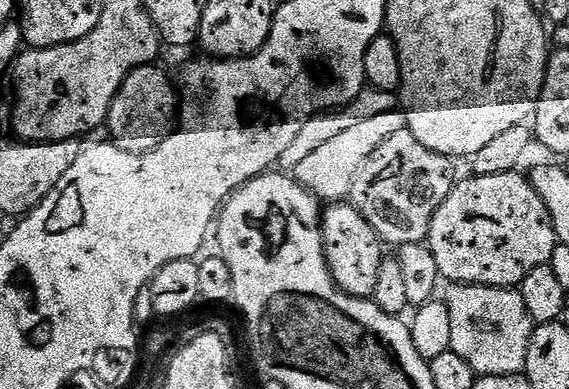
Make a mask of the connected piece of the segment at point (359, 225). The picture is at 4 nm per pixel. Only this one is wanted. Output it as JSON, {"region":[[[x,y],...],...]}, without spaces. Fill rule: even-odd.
{"region":[[[352,203],[346,205],[325,206],[322,213],[322,241],[326,245],[326,262],[334,282],[343,293],[353,297],[373,298],[376,291],[376,279],[380,276],[380,263],[384,256],[384,242],[378,233],[364,219],[358,208]]]}

